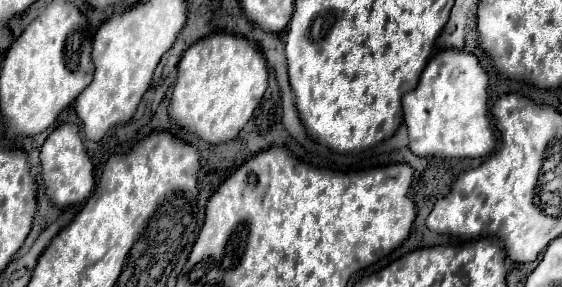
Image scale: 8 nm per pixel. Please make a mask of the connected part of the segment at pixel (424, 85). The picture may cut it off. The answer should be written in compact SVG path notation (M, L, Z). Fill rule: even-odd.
M444 50L436 54L426 64L418 86L404 94L402 106L410 150L416 156L482 158L496 146L494 132L486 116L488 74L472 52Z

